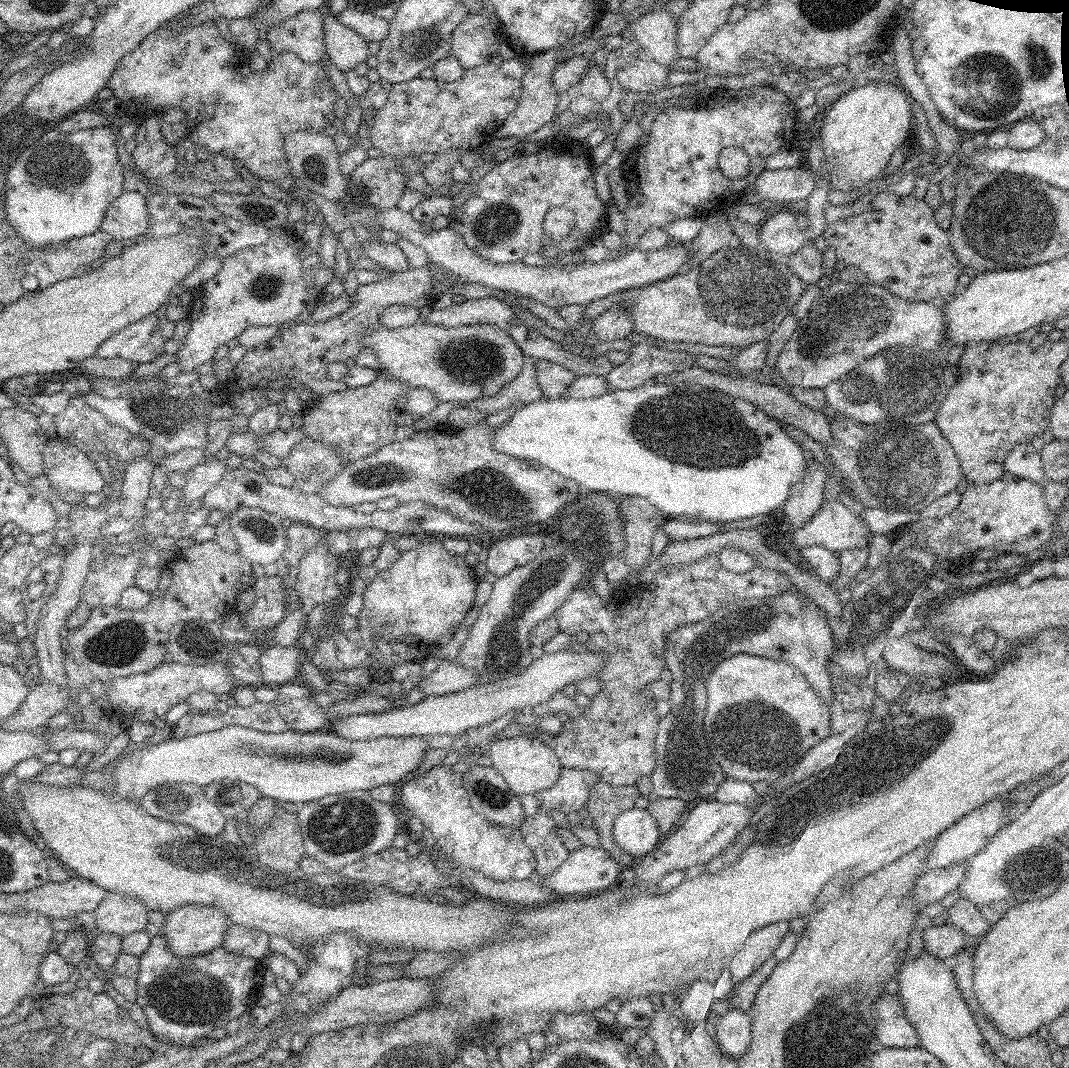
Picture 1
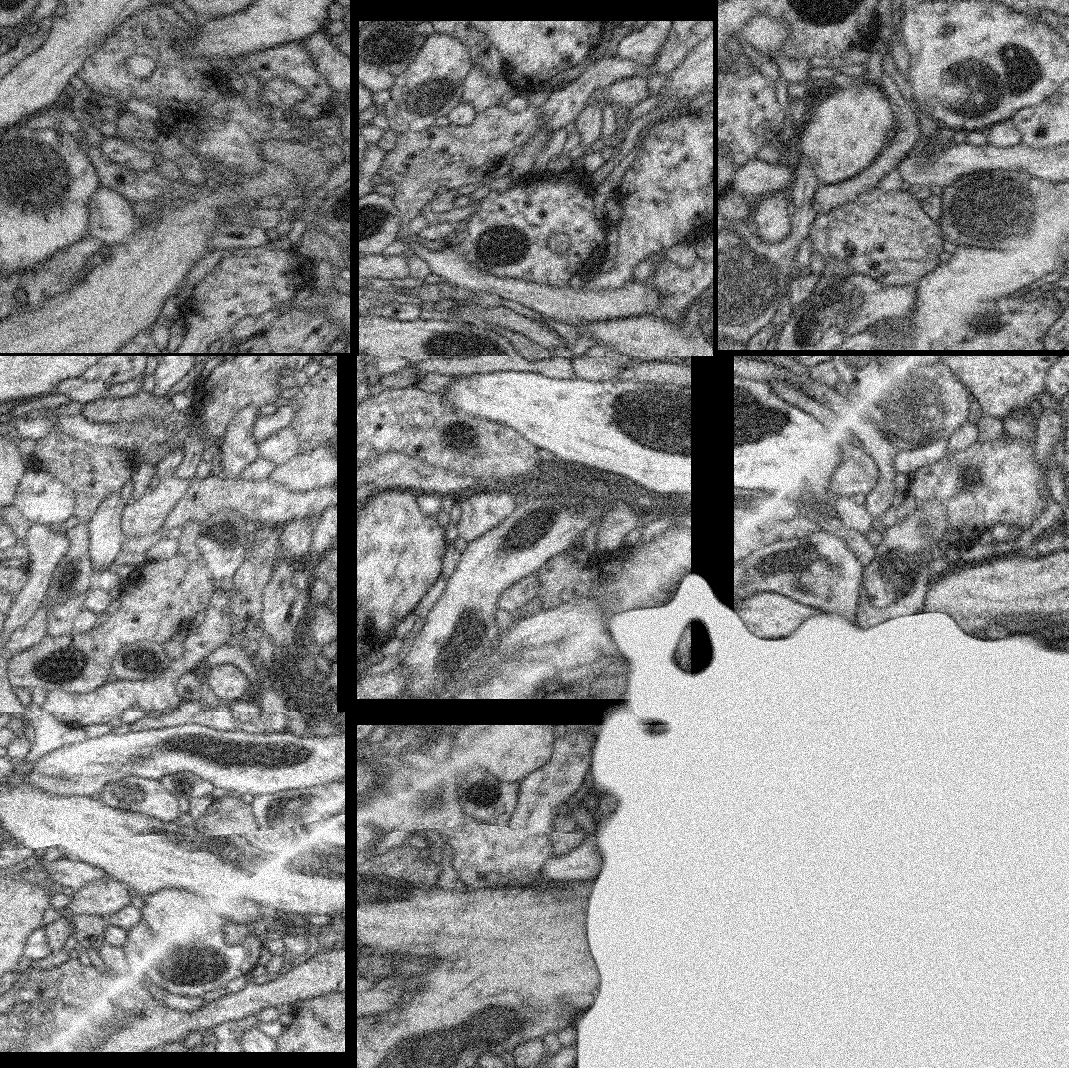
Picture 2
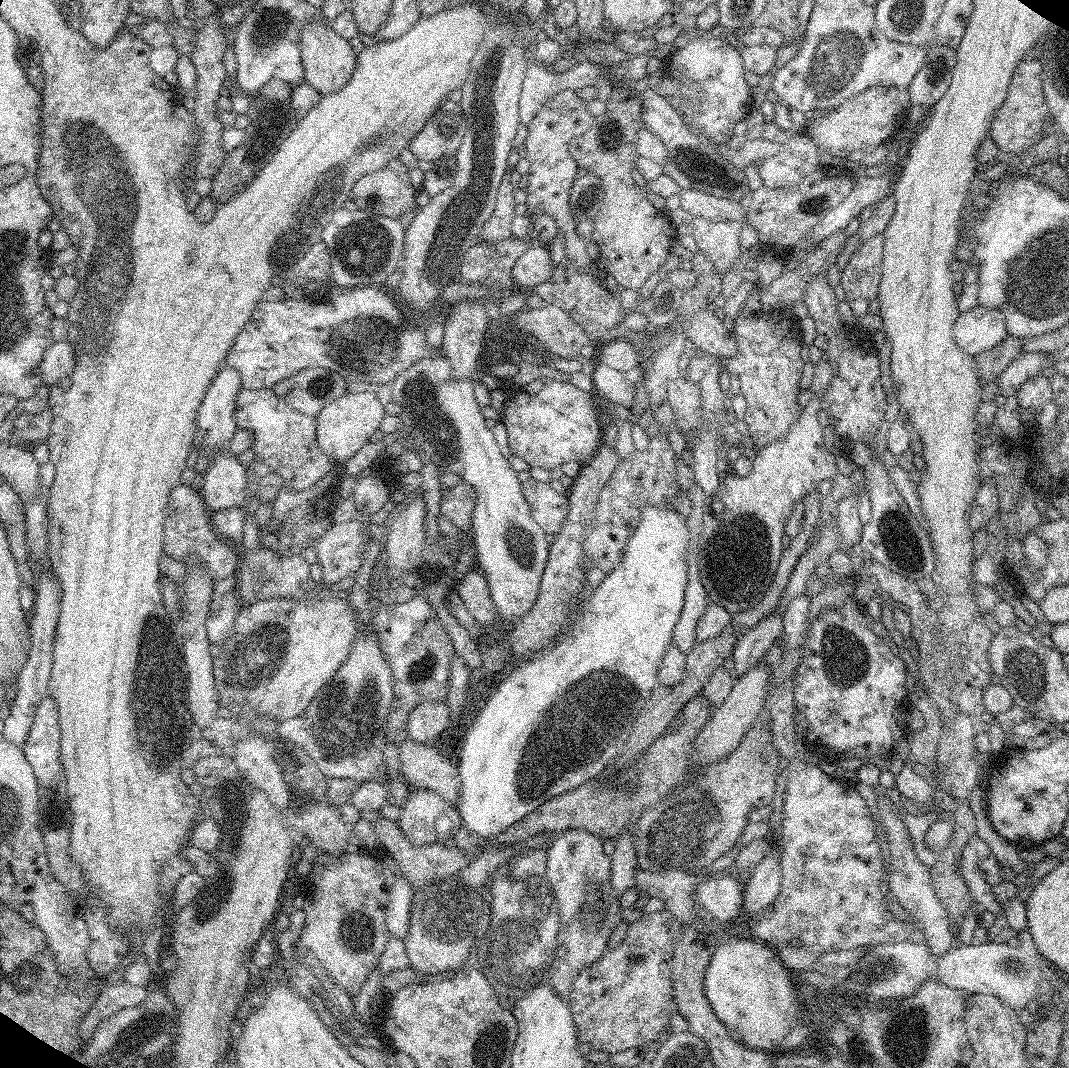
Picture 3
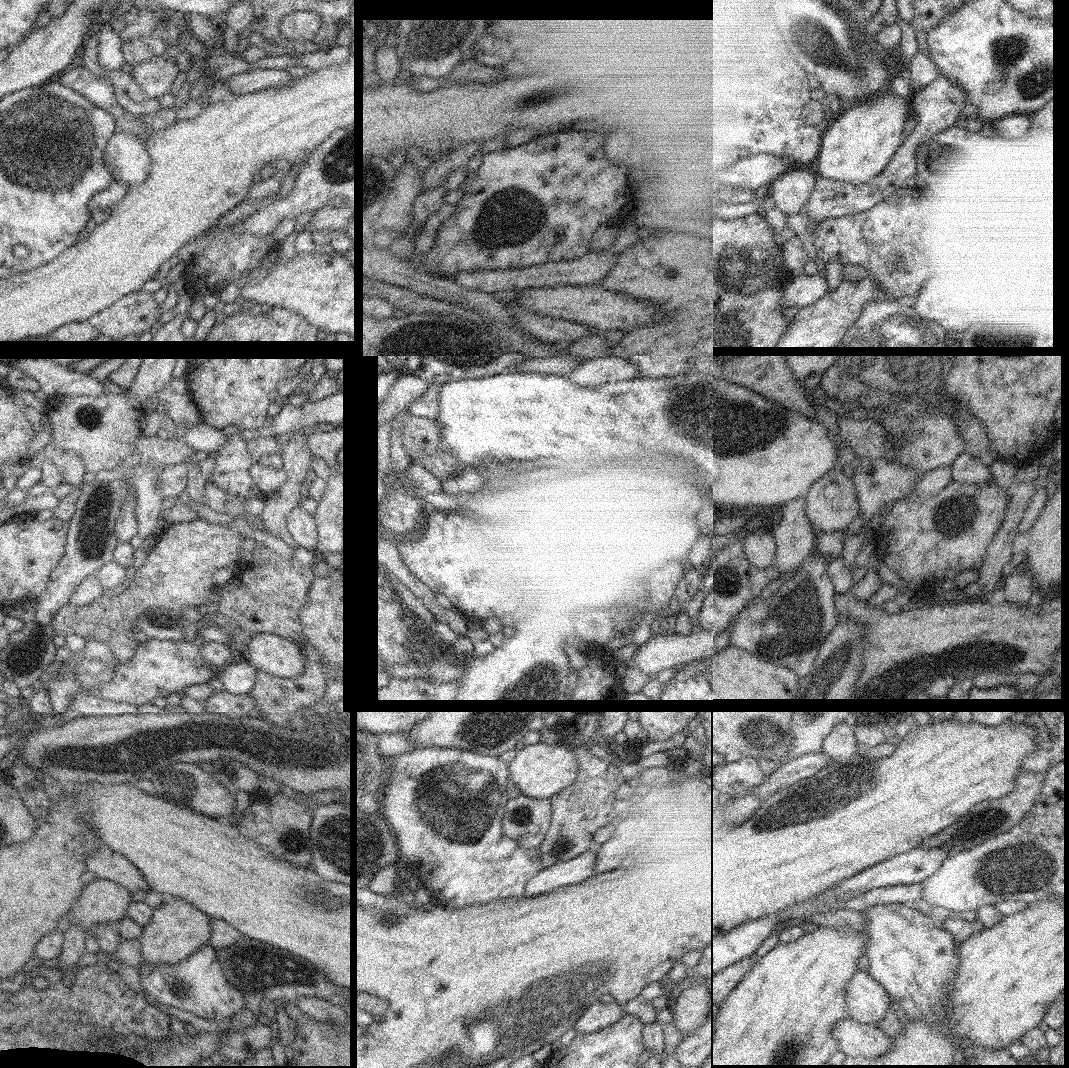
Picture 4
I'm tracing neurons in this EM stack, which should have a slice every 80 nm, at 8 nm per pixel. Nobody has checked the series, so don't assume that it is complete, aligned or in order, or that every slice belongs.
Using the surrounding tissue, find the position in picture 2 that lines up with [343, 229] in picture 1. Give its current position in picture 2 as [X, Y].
[338, 229]

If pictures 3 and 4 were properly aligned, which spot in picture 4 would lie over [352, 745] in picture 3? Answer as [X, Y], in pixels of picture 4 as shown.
[802, 609]

